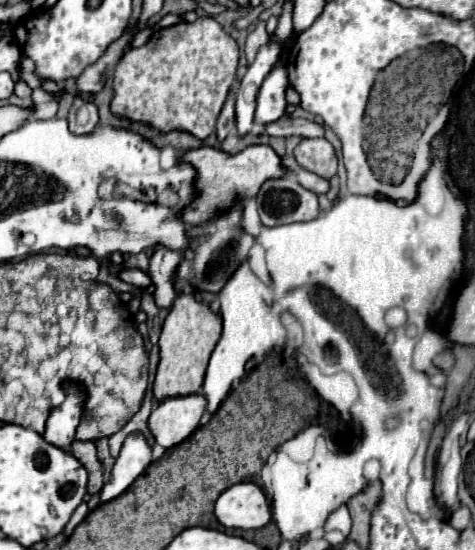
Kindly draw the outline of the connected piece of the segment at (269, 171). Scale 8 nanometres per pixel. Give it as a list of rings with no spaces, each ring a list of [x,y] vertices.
[[[252,145],[252,147],[246,147],[244,151],[240,151],[238,155],[228,155],[228,153],[224,153],[220,149],[212,149],[212,147],[200,147],[200,149],[190,149],[190,151],[180,153],[178,163],[190,163],[192,169],[196,171],[196,175],[194,175],[194,201],[180,209],[180,219],[186,225],[198,225],[198,223],[212,219],[220,209],[228,209],[228,205],[232,205],[232,201],[236,201],[238,197],[254,197],[266,179],[282,177],[286,173],[284,169],[280,169],[280,157],[268,145]]]

